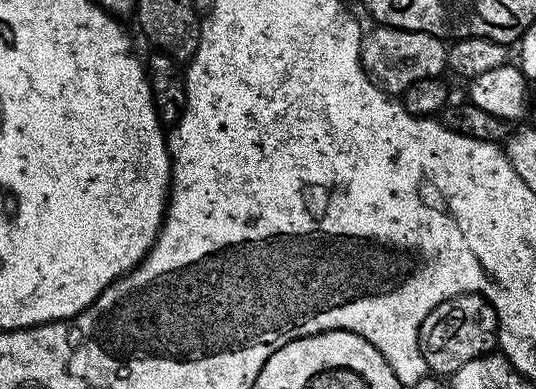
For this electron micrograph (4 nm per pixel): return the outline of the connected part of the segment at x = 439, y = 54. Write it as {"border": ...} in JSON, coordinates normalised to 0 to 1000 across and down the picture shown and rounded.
{"border":[[[694,67],[672,98],[672,157],[679,188],[726,242],[752,242],[772,211],[826,198],[836,175],[838,116],[823,95],[756,72]]]}

